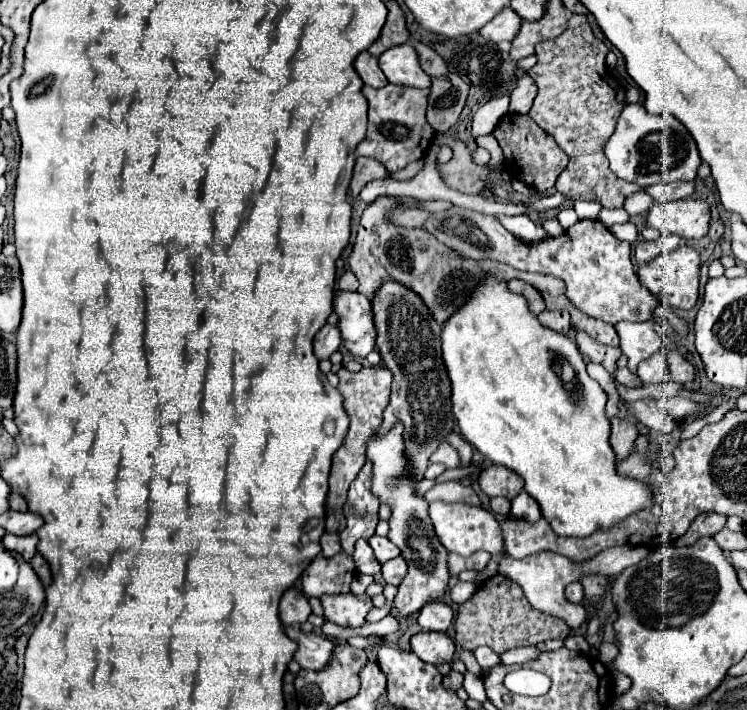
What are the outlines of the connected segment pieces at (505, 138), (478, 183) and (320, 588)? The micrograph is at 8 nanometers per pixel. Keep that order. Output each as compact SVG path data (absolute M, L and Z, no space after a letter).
M523 114L505 116L499 122L499 126L493 130L493 136L499 140L499 146L505 154L503 168L513 178L533 186L537 192L545 192L553 188L557 174L561 174L561 170L569 162L569 158L565 158L565 152L561 152L557 142L553 142L553 138L549 138L549 134L545 134L545 130L541 130L529 116Z
M437 134L435 142L447 144L453 150L453 158L445 164L439 164L439 174L443 182L459 192L465 194L479 194L489 178L489 166L479 166L473 162L471 152L465 142L451 138L447 134Z
M343 550L331 558L317 554L301 574L301 588L307 598L323 594L347 594L355 576L355 564Z

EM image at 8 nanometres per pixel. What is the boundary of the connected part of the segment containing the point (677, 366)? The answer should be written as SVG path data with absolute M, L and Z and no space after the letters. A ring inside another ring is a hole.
M664 346L660 349L660 352L667 356L667 366L669 366L669 372L671 372L671 378L679 384L687 384L693 380L693 366L679 354L677 349L668 350Z

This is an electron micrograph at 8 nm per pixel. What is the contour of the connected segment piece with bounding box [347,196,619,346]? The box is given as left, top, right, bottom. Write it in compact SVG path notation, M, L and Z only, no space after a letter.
M379 196L375 202L371 202L367 206L367 210L361 216L355 244L347 258L351 272L359 280L359 292L363 296L367 296L369 300L373 298L373 294L377 292L377 288L383 282L397 280L397 282L409 286L413 292L417 292L423 298L423 302L427 304L427 308L431 310L431 314L435 316L435 320L439 324L443 324L445 318L449 318L449 314L453 314L457 310L457 306L461 306L461 302L465 302L467 294L471 294L471 290L481 282L481 278L485 274L493 274L495 278L505 280L505 282L519 278L519 280L529 282L531 286L537 286L537 290L541 290L541 296L549 310L555 310L555 308L569 310L573 326L581 326L581 330L589 332L591 338L597 338L597 342L605 342L607 346L619 346L617 332L611 324L605 324L597 318L581 314L581 310L577 310L573 306L573 302L565 296L565 282L561 278L513 270L511 266L501 264L497 260L479 260L477 262L477 260L465 258L459 252L437 242L437 238L433 238L433 234L425 234L425 230L421 230L421 228L399 228L399 226L391 224L387 220L387 214L391 210L395 210L397 206L401 206L401 204L389 196Z

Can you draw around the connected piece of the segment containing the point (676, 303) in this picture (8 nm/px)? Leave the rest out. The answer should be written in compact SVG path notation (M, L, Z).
M679 246L675 252L661 254L651 262L639 268L639 282L655 295L659 302L668 304L672 309L691 310L699 298L699 268L701 258L699 252L691 246Z

